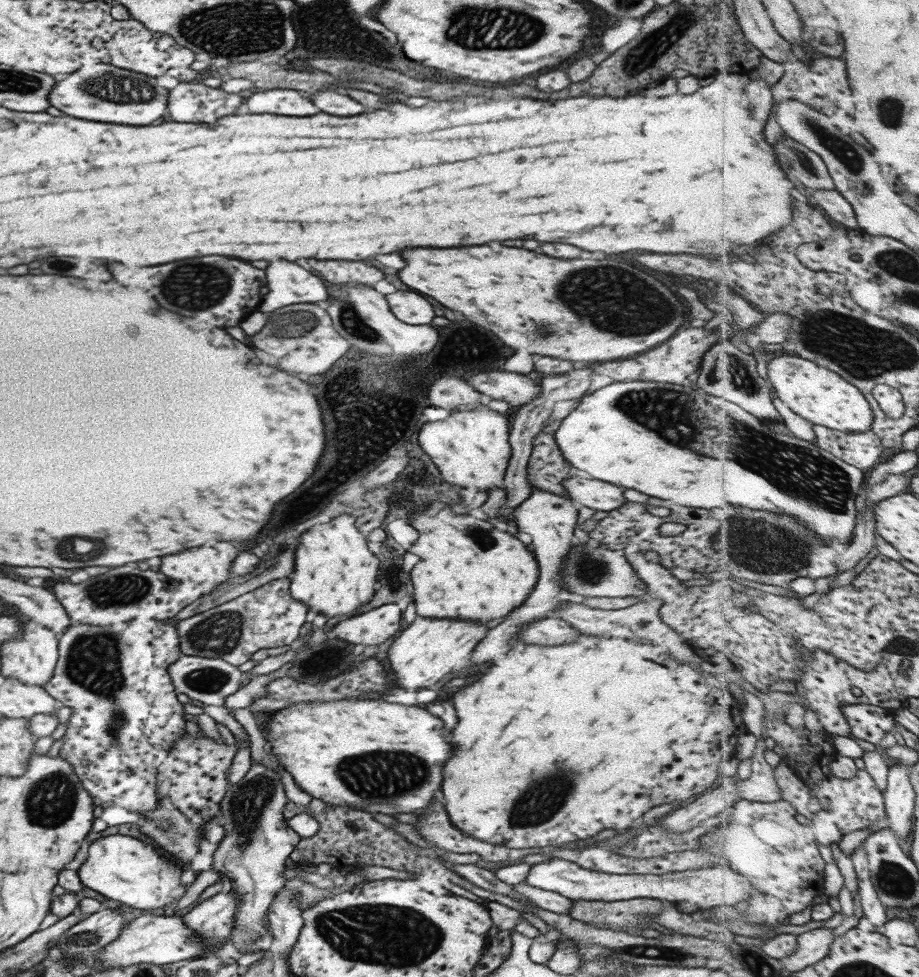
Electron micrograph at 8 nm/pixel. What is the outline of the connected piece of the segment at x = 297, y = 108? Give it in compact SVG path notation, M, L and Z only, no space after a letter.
M255 90L245 101L250 114L280 114L280 116L314 116L320 110L312 104L310 98L304 98L298 90Z

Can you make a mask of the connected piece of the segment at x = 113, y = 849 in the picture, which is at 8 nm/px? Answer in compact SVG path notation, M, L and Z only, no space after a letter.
M115 834L98 837L89 845L88 857L77 870L77 873L84 886L95 890L104 897L134 908L148 910L160 908L180 900L173 897L171 892L180 886L180 876L185 869L180 863L176 863L174 859L170 860L162 857L152 844L144 843L140 839L136 839L136 837Z

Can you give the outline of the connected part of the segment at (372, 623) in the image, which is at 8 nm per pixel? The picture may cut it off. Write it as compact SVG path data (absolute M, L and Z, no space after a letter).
M386 603L378 606L378 608L346 617L342 622L340 619L331 621L326 628L326 632L330 639L338 638L354 645L376 646L381 645L388 639L397 636L400 633L400 619L402 618L402 610L396 603Z

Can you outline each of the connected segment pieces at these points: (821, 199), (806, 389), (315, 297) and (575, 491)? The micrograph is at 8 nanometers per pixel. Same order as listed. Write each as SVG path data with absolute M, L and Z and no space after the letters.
M812 190L817 200L817 205L821 206L831 218L842 223L846 227L858 228L861 226L857 217L857 212L849 200L837 190Z
M788 355L772 356L768 368L769 380L778 388L780 398L786 400L800 416L816 424L849 433L867 433L872 430L874 408L868 402L867 394L838 372L822 368L812 360Z
M272 260L266 268L269 292L263 297L260 311L270 313L282 306L329 300L324 282L294 262Z
M571 476L563 480L567 496L578 506L588 506L592 510L611 511L625 502L624 487L596 479Z

